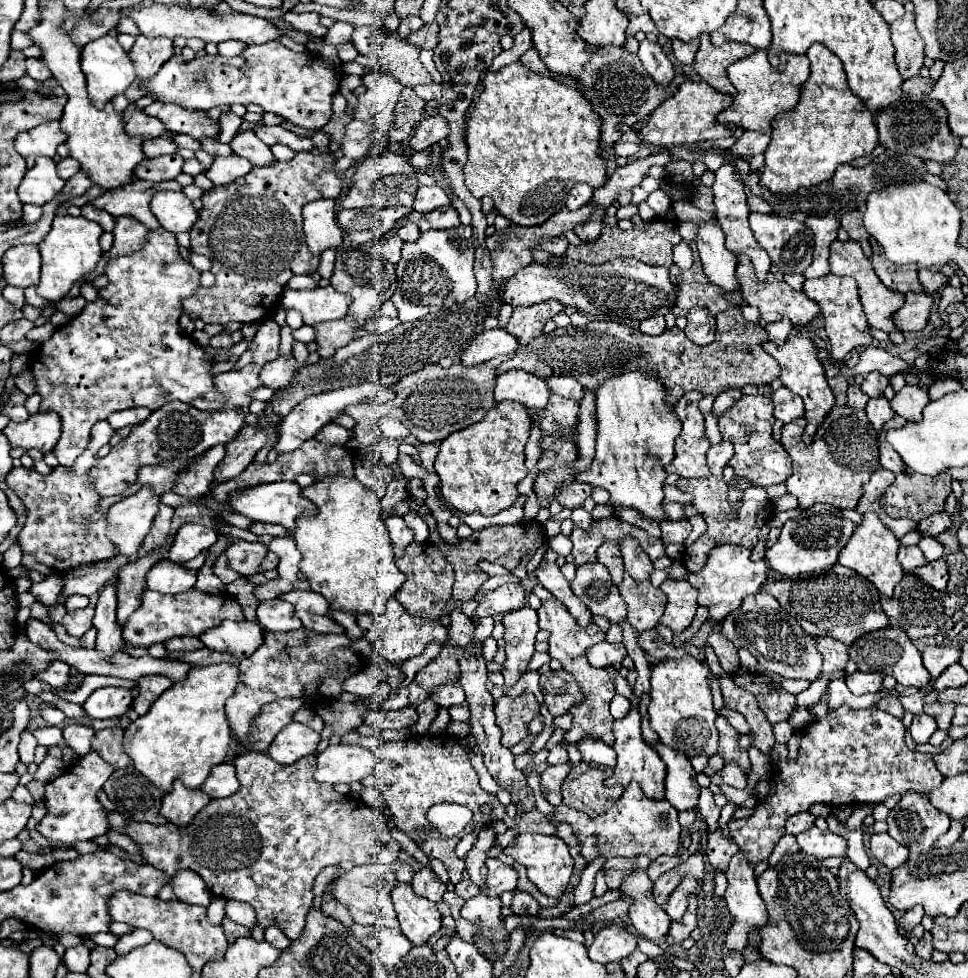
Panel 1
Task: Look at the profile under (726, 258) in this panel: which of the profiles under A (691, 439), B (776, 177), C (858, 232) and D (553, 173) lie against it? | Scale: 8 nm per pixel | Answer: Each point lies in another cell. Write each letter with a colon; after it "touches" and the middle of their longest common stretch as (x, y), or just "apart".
A: apart
B: apart
C: apart
D: apart

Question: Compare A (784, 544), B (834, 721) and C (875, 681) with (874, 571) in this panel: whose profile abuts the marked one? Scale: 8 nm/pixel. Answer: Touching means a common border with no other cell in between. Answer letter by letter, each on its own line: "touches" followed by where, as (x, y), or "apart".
A: touches (846, 544)
B: apart
C: apart

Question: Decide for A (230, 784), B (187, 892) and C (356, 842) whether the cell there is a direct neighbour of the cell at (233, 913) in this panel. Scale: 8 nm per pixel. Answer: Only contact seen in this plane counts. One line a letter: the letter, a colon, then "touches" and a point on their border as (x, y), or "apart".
A: apart
B: apart
C: touches (246, 903)

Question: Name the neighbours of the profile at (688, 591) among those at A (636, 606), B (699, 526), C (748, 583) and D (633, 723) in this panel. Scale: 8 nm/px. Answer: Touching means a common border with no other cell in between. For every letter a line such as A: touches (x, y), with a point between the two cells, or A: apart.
A: touches (665, 605)
B: apart
C: touches (695, 588)
D: apart

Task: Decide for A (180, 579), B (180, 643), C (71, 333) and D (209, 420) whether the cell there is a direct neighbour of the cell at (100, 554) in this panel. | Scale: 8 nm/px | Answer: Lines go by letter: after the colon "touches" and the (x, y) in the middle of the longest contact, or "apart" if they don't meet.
A: apart
B: apart
C: touches (86, 446)
D: touches (93, 485)

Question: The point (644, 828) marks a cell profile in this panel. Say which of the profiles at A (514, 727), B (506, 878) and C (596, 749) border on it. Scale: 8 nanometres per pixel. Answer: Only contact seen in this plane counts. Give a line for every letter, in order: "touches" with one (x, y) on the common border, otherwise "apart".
A: apart
B: apart
C: apart

